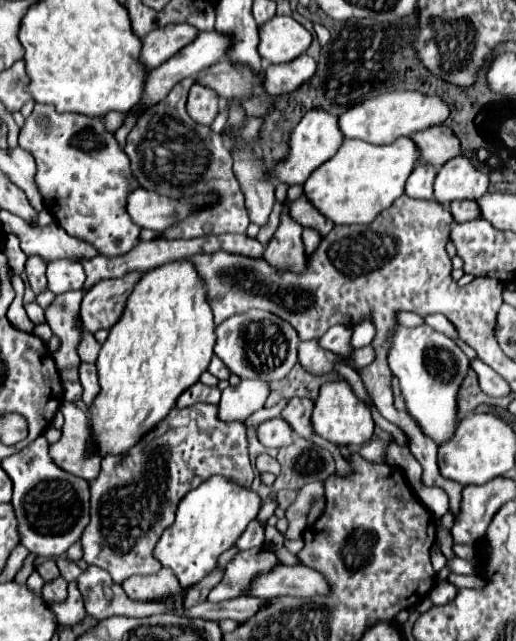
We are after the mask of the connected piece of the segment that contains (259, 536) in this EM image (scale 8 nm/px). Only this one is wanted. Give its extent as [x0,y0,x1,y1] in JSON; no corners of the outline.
[237,519,267,551]

